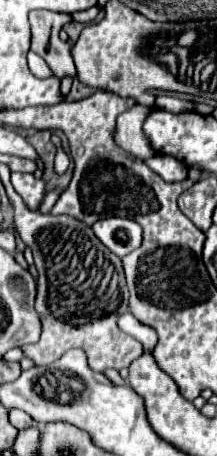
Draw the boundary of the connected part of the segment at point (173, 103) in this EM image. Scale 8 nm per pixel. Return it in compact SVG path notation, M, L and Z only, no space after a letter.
M158 96L156 98L156 106L162 108L162 110L168 110L172 114L184 113L184 112L196 112L194 104L190 100L182 100L182 98L176 98L176 96Z

